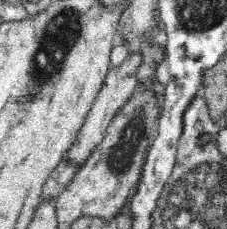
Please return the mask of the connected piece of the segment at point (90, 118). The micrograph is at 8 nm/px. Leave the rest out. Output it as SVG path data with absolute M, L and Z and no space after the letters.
M131 54L122 64L116 68L110 68L106 73L103 85L101 85L97 95L95 95L95 99L91 101L91 105L89 105L87 113L85 113L83 123L80 124L79 131L76 132L75 143L65 153L65 162L73 170L81 169L83 165L86 165L87 159L90 159L91 155L93 155L95 148L103 143L103 138L119 110L135 93L135 75L139 63L139 54Z

